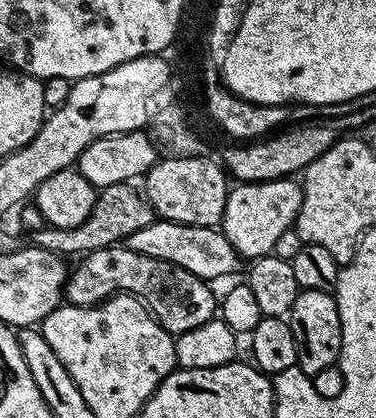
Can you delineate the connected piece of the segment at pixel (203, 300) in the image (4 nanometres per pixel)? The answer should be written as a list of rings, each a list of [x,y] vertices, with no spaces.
[[[123,243],[110,245],[104,249],[98,249],[86,254],[79,266],[70,270],[65,286],[65,297],[72,305],[96,306],[115,294],[131,294],[138,297],[147,310],[158,321],[161,328],[174,335],[193,331],[202,324],[209,323],[217,313],[217,297],[210,284],[197,275],[191,274],[184,267],[179,267],[172,262],[163,262],[161,259],[150,258],[149,255],[138,254],[137,251],[127,250]]]

